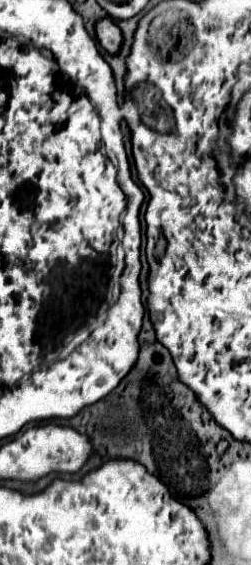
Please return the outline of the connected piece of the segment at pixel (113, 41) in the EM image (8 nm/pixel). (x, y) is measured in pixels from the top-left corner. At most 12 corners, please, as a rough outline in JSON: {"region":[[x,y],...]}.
{"region":[[113,19],[95,23],[101,47],[115,55],[121,45],[121,31]]}

